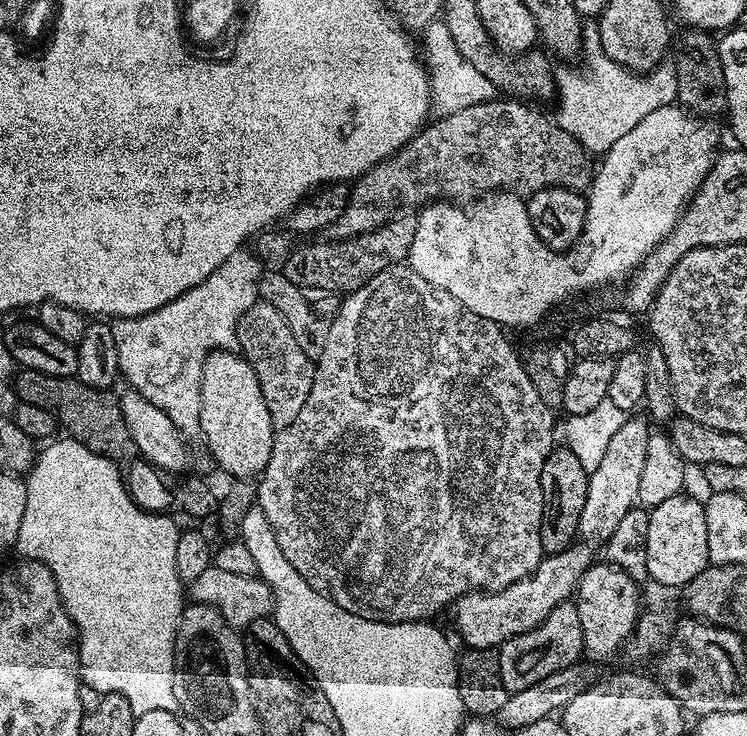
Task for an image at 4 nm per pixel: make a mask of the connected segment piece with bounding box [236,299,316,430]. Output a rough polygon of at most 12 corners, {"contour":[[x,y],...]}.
{"contour":[[270,302],[236,327],[276,430],[298,418],[316,369]]}

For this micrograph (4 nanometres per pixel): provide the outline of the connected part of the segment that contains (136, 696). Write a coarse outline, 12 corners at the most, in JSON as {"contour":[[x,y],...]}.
{"contour":[[71,438],[15,551],[54,574],[80,679],[176,712],[181,529]]}

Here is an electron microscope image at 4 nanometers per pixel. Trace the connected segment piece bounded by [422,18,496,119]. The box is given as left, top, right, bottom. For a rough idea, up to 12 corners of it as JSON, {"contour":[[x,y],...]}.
{"contour":[[443,19],[422,30],[435,119],[493,99]]}

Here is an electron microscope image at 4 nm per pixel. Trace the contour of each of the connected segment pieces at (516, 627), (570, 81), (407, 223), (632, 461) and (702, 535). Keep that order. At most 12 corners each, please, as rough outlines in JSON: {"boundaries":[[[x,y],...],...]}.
{"boundaries":[[[593,549],[545,555],[497,592],[456,601],[468,648],[499,649],[573,599]],[[597,23],[588,70],[555,71],[560,128],[602,156],[651,111],[677,101],[677,70],[618,66]],[[415,219],[293,247],[282,269],[305,290],[358,290],[407,261]],[[625,419],[588,477],[578,533],[601,545],[637,503],[650,429]],[[679,494],[648,512],[651,583],[683,589],[710,563],[704,504]]]}

